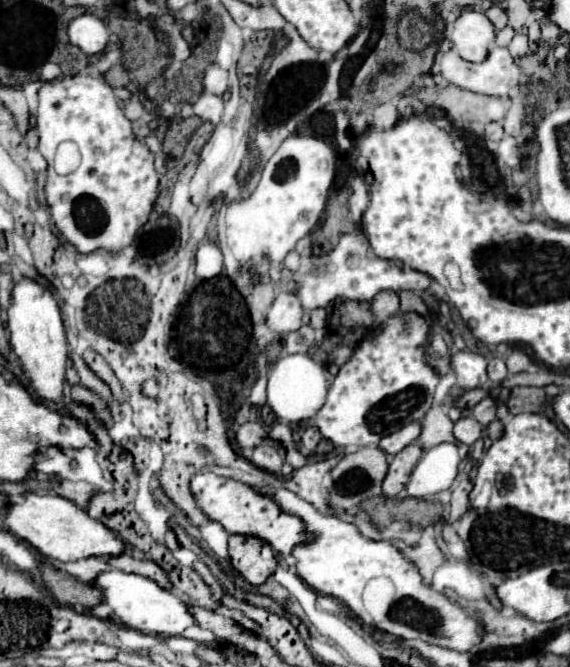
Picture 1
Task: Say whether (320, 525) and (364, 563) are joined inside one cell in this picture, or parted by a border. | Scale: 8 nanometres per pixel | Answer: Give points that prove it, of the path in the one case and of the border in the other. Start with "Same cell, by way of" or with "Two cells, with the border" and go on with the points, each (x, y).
Same cell, by way of (359, 553)

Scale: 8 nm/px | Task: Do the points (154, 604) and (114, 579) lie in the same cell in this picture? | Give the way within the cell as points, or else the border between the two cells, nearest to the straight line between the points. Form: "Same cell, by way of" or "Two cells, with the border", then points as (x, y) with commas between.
Same cell, by way of (134, 599)

